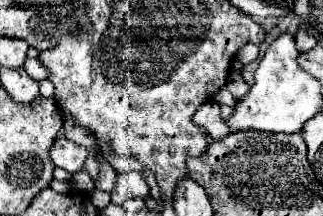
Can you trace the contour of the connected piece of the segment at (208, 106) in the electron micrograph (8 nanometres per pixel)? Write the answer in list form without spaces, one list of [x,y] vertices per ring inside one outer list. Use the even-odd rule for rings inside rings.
[[[206,102],[204,106],[200,106],[200,110],[196,110],[194,114],[194,122],[202,130],[206,130],[212,140],[222,140],[230,134],[226,122],[220,118],[220,106],[216,102]]]

